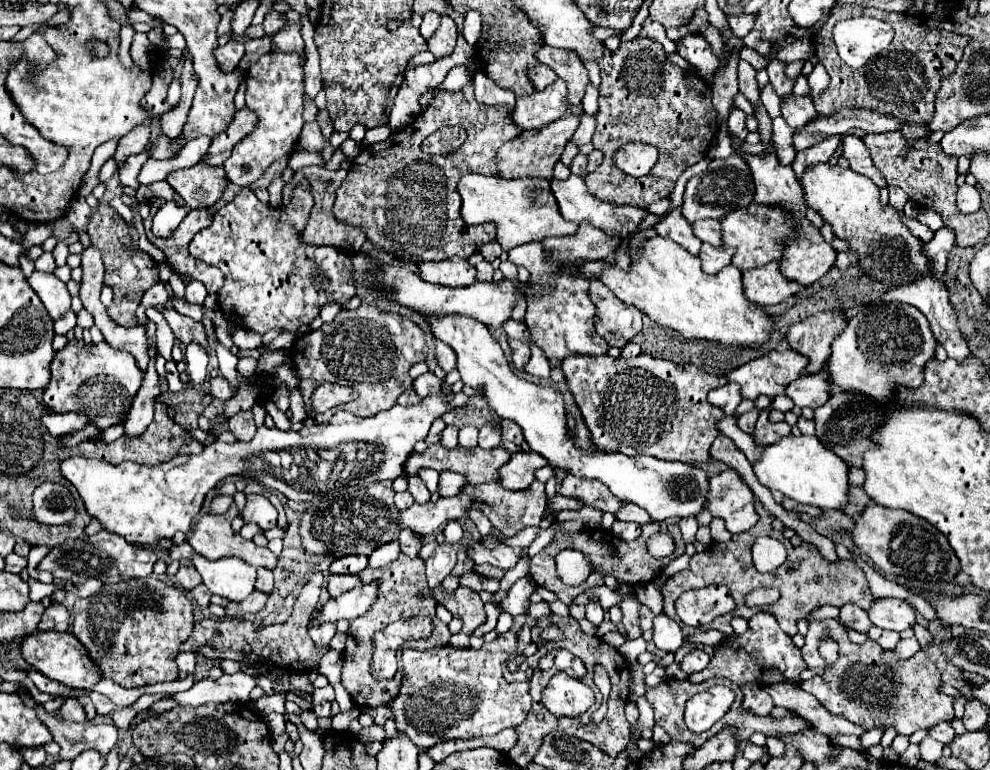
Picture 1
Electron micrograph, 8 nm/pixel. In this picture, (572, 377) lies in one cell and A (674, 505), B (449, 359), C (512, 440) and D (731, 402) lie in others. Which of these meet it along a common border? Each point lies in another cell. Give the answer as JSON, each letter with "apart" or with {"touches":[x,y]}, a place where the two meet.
{"A":{"touches":[646,454]},"B":"apart","C":"apart","D":{"touches":[712,403]}}

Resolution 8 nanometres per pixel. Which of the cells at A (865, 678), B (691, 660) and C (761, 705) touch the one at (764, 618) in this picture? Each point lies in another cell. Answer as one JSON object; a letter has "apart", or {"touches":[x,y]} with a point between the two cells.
{"A":{"touches":[803,658]},"B":{"touches":[701,669]},"C":{"touches":[752,683]}}

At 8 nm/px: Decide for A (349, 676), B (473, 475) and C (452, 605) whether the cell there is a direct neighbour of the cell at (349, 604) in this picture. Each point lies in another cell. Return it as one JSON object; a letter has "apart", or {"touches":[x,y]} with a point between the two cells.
{"A":{"touches":[377,588]},"B":"apart","C":"apart"}

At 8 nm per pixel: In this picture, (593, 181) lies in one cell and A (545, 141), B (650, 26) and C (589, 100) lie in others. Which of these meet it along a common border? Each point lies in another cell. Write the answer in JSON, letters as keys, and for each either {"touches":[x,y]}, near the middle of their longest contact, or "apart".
{"A":"apart","B":{"touches":[650,37]},"C":{"touches":[597,102]}}

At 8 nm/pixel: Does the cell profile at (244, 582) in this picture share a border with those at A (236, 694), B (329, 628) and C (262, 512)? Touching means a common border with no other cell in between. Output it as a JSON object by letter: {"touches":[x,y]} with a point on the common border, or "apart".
{"A":"apart","B":"apart","C":"apart"}

